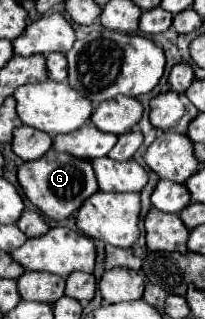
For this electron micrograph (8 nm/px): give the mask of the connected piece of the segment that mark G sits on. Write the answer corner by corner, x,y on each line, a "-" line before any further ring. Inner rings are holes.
54,149
48,151
46,157
28,161
18,169
18,183
22,185
26,197
50,219
64,221
80,209
84,199
98,191
98,181
94,177
92,163
86,159
78,159
66,153
58,153

